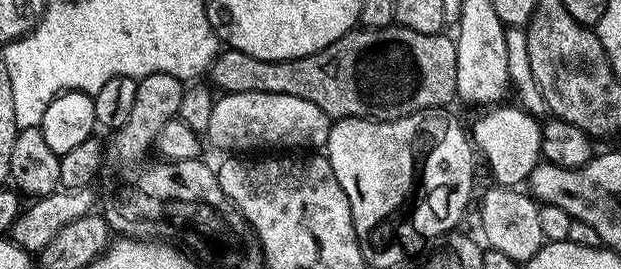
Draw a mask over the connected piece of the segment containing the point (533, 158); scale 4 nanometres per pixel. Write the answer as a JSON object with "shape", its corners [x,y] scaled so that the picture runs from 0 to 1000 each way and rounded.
{"shape":[[[810,383],[805,390],[786,401],[765,457],[762,480],[758,472],[758,517],[763,543],[781,576],[791,643],[802,691],[808,699],[831,699],[844,684],[855,643],[855,636],[870,610],[871,599],[871,465],[863,431],[853,428],[850,413],[837,394],[828,390],[820,398],[820,387]]]}

